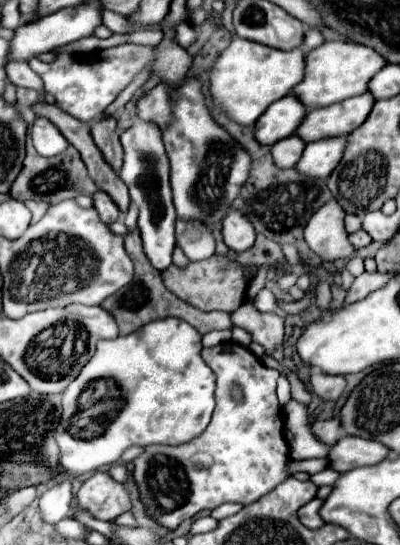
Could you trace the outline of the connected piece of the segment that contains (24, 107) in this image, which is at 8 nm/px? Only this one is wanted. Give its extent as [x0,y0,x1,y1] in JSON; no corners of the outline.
[16,88,39,126]

